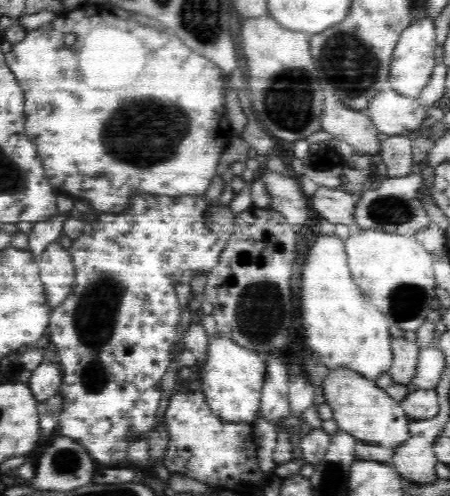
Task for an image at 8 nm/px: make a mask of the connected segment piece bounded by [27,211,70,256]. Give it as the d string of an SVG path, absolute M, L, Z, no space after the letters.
M70 211L58 214L46 222L32 224L32 229L28 233L29 245L27 250L35 256L41 255L49 244L59 241L63 234L64 222L70 217Z

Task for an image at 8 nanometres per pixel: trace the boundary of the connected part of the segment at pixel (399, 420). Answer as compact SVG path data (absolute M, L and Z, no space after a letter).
M332 369L323 380L323 396L333 410L333 419L339 430L354 436L358 441L395 449L410 438L409 421L401 404L378 387L375 381L367 379L350 369Z

